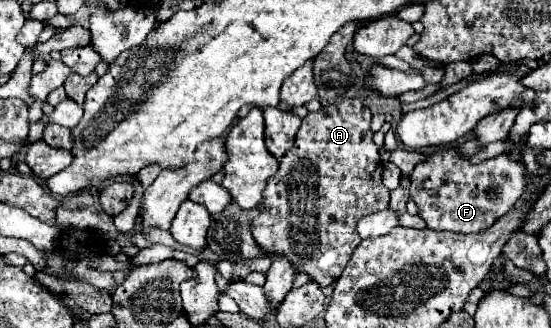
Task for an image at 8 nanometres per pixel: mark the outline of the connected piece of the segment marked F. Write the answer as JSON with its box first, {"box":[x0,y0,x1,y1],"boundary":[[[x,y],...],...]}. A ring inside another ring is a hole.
{"box":[410,147,528,233],"boundary":[[[446,147],[428,155],[426,161],[418,163],[410,179],[410,195],[418,205],[418,215],[430,229],[480,233],[514,207],[514,203],[526,189],[528,173],[526,165],[512,159],[508,153],[474,165],[454,147]]]}

